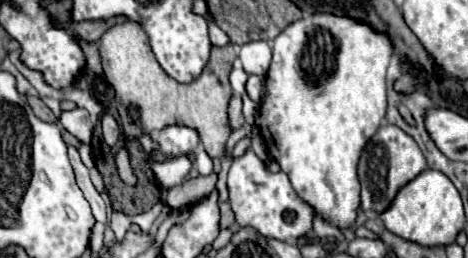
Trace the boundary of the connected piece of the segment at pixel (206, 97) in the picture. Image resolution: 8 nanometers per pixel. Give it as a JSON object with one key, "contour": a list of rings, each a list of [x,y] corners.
{"contour":[[[125,22],[111,26],[99,40],[99,54],[105,78],[115,88],[115,102],[125,140],[137,140],[141,134],[151,134],[153,130],[163,130],[165,126],[187,126],[199,134],[201,146],[211,158],[223,156],[225,142],[231,134],[227,104],[233,94],[229,86],[229,70],[237,56],[233,44],[227,48],[213,46],[207,68],[203,68],[203,76],[191,84],[179,84],[171,80],[163,68],[159,68],[147,34],[139,28],[139,24]]]}

